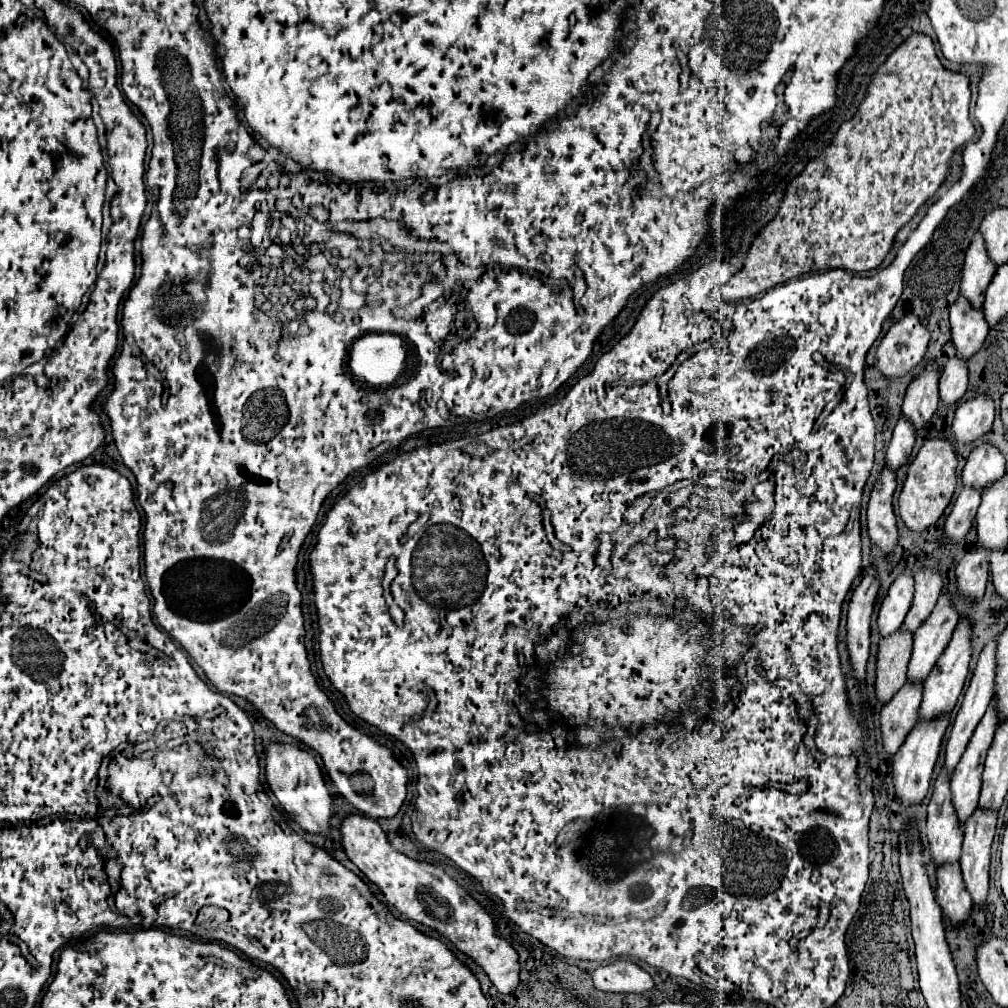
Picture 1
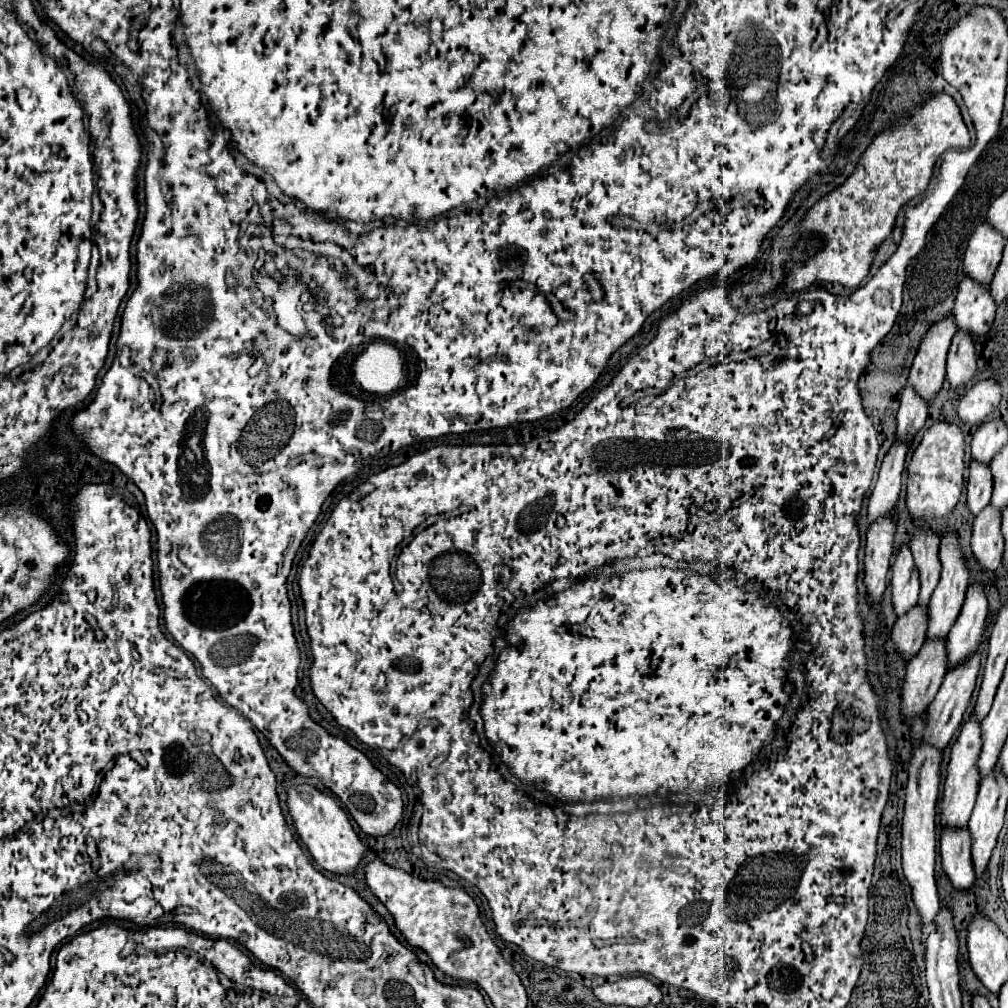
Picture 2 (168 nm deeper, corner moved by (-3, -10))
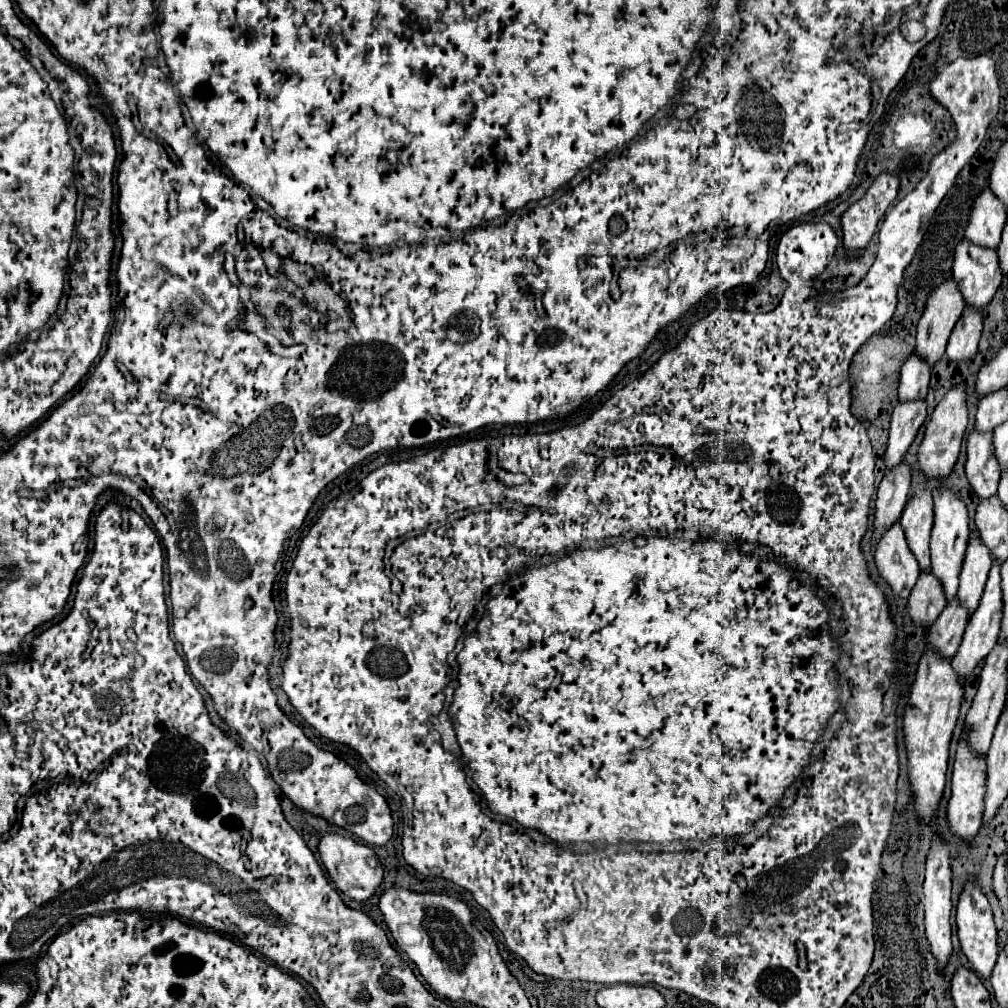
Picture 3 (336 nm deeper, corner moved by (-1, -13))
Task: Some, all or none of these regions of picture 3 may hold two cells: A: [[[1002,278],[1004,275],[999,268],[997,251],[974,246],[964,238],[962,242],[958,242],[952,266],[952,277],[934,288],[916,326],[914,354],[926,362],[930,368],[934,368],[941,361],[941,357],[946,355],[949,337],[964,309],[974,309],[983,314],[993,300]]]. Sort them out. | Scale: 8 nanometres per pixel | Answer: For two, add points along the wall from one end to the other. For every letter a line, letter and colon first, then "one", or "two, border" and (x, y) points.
A: two, border (951, 277), (959, 292), (967, 307)

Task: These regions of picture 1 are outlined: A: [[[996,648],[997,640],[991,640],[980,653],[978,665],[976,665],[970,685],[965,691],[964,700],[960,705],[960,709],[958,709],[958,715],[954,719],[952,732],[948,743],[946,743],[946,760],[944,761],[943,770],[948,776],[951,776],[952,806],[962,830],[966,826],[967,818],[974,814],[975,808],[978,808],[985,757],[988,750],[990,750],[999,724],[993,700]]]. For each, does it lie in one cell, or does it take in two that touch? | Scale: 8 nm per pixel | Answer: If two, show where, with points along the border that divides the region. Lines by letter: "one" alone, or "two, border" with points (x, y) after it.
A: two, border (993, 700), (977, 722), (965, 749), (953, 769), (953, 773), (950, 775)

